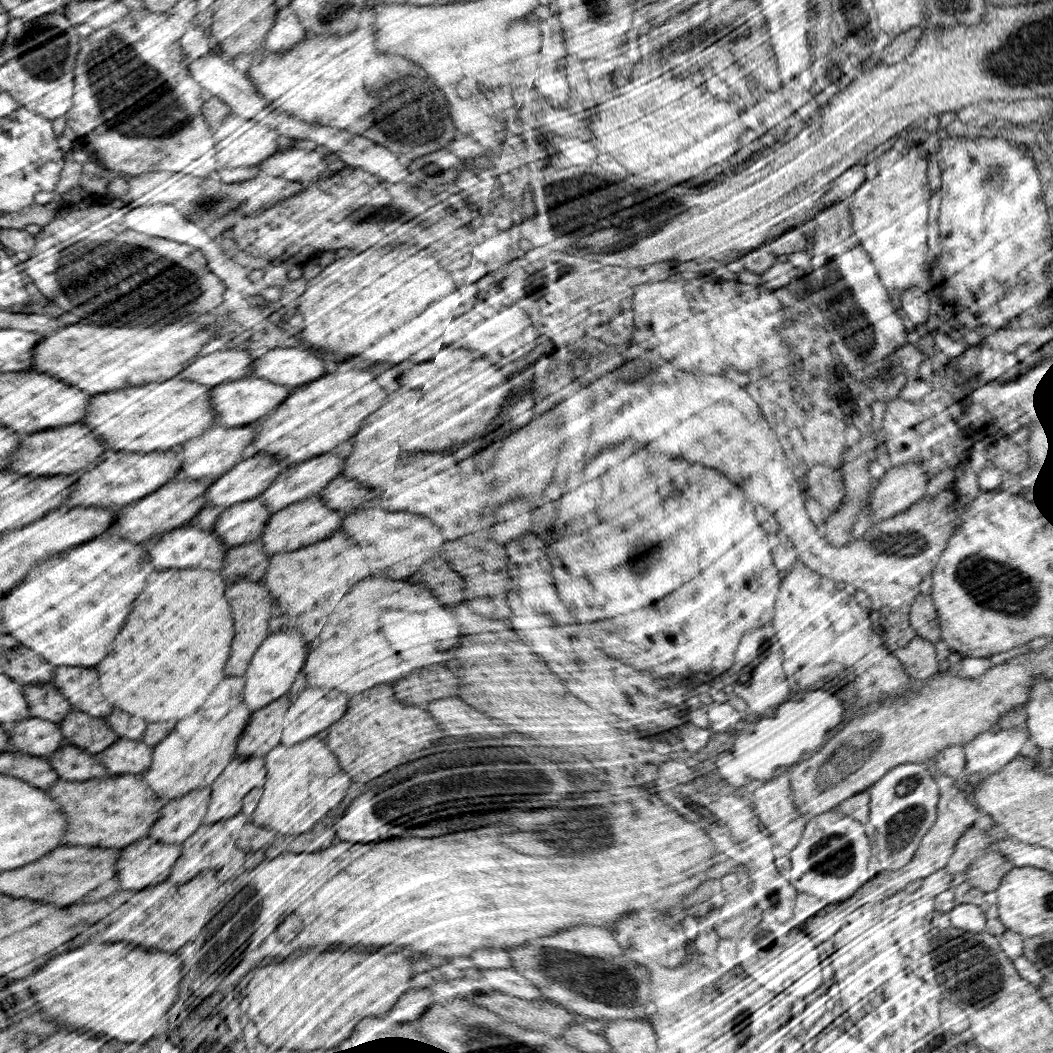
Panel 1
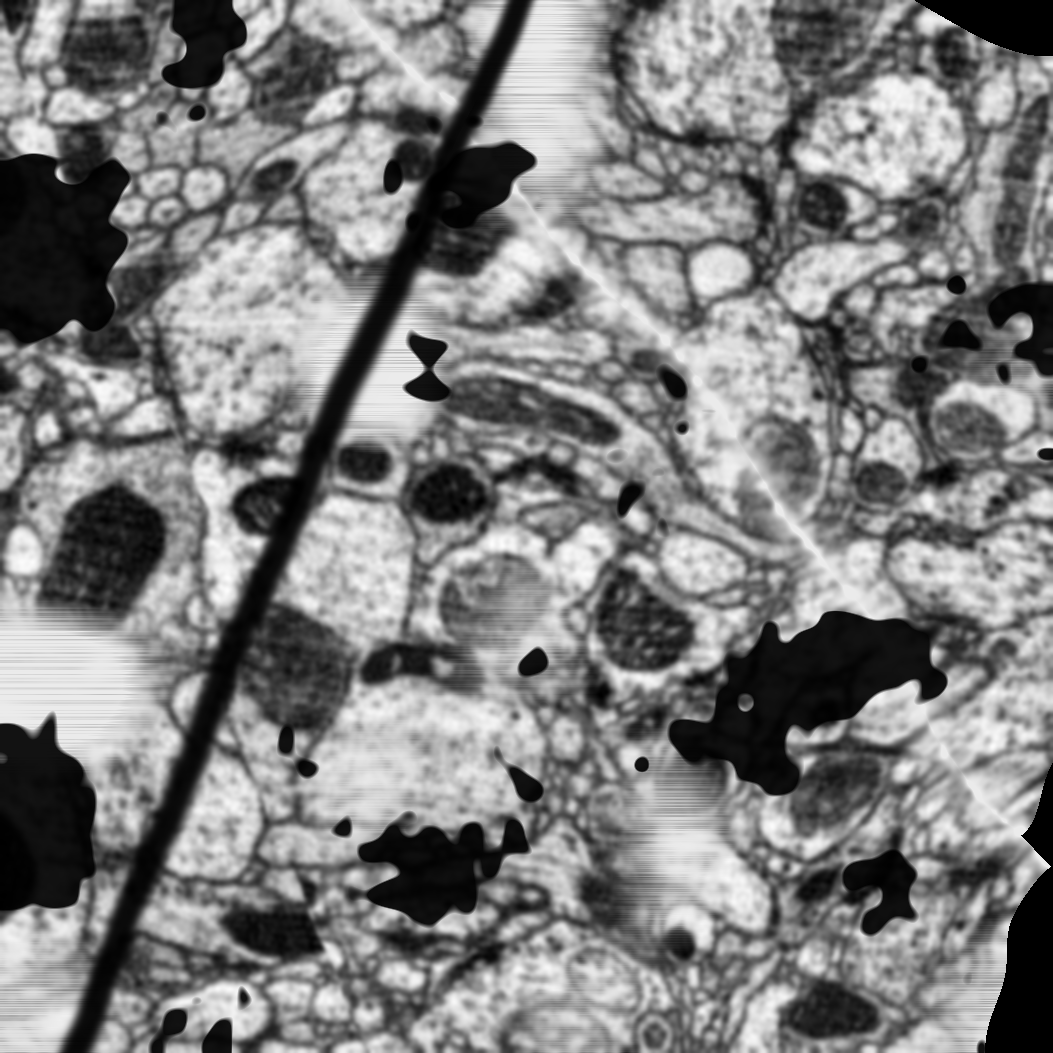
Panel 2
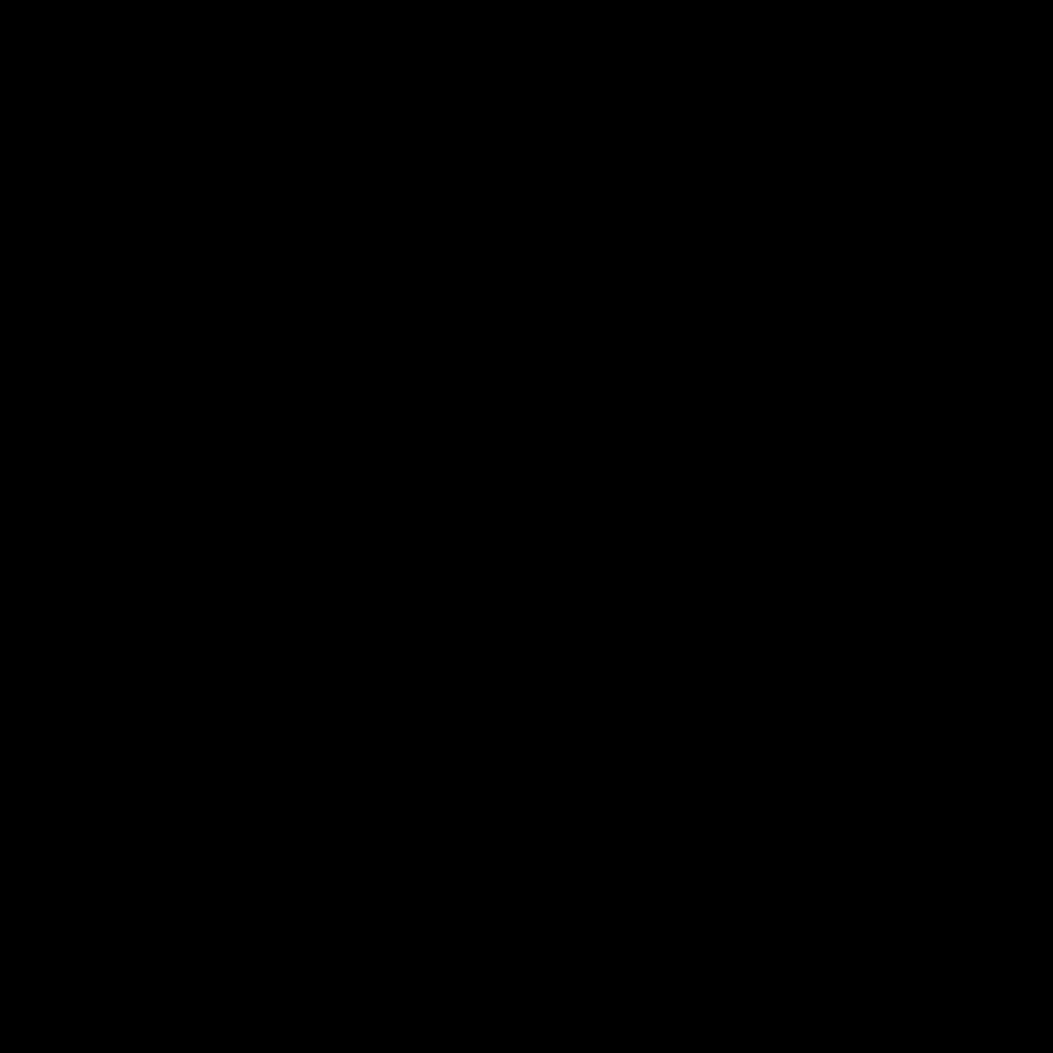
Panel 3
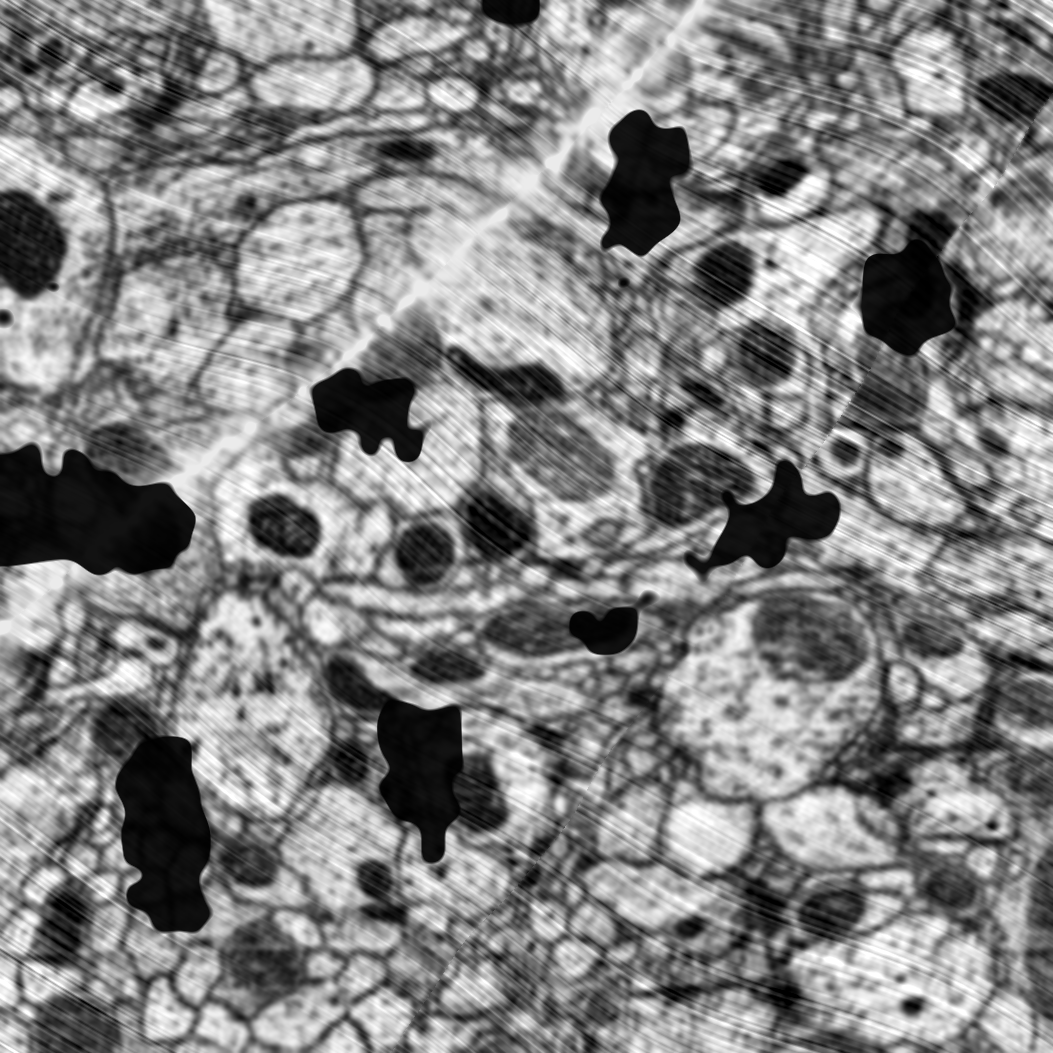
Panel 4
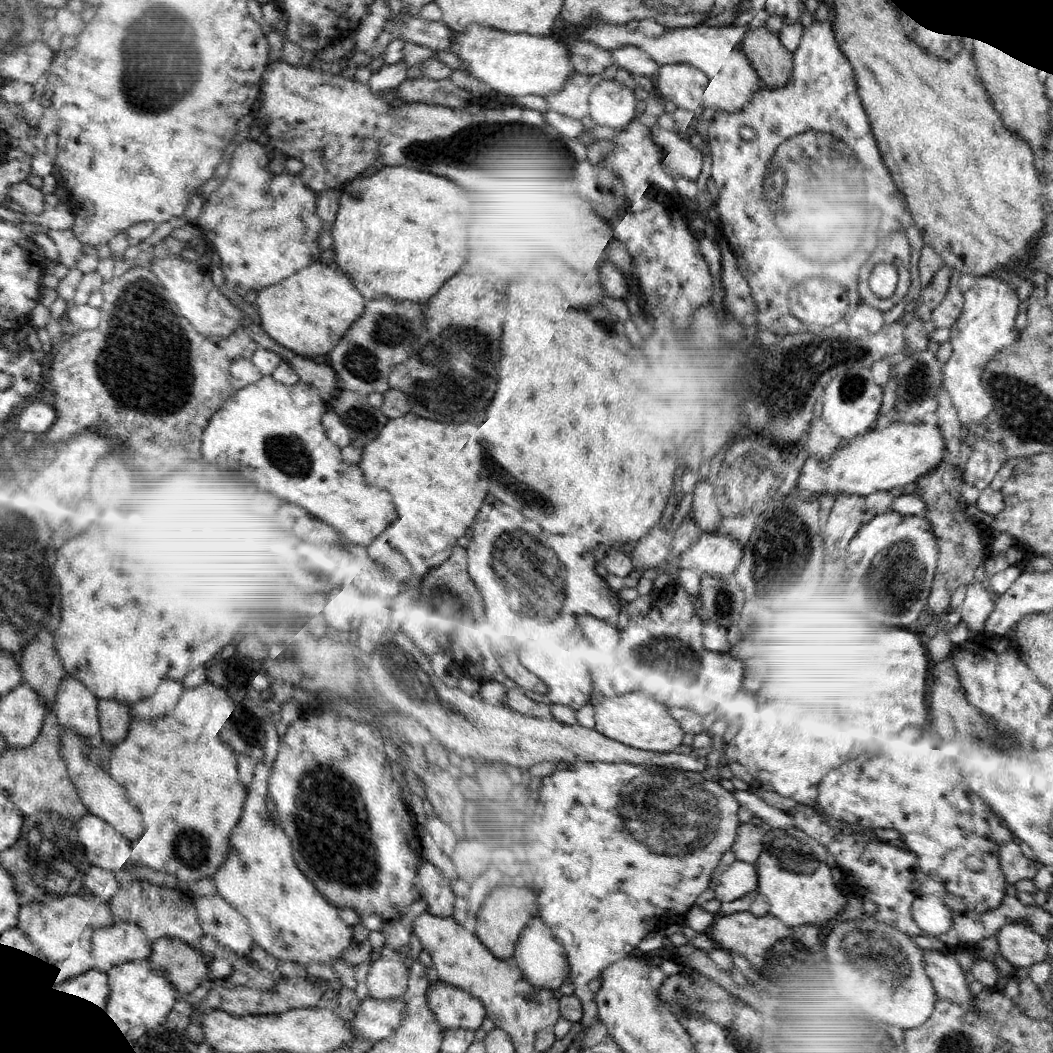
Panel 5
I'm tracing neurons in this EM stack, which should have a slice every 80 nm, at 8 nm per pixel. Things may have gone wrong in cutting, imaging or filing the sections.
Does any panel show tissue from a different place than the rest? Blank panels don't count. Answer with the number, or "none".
1

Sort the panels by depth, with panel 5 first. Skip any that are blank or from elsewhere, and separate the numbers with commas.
5, 2, 4

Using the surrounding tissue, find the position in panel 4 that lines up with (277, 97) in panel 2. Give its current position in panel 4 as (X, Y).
(252, 955)

